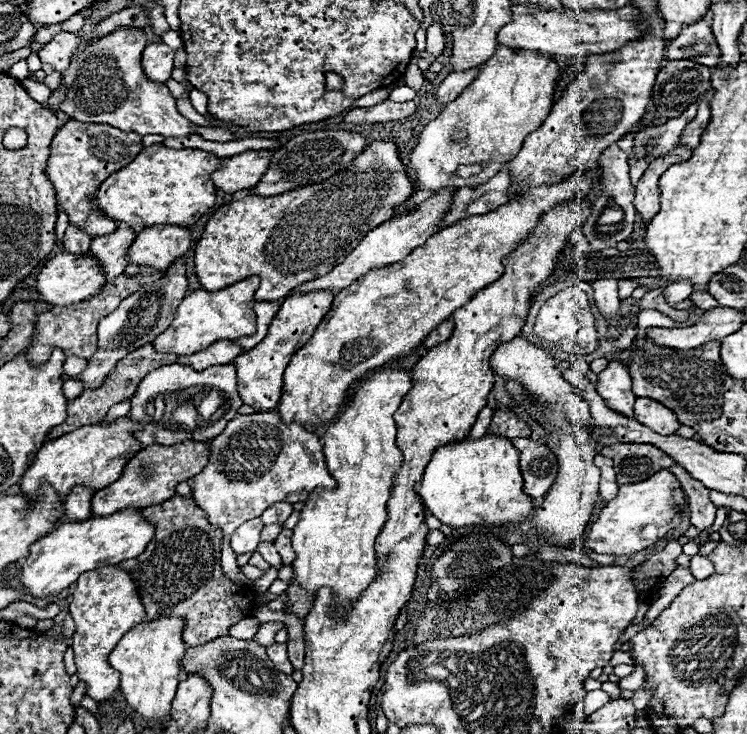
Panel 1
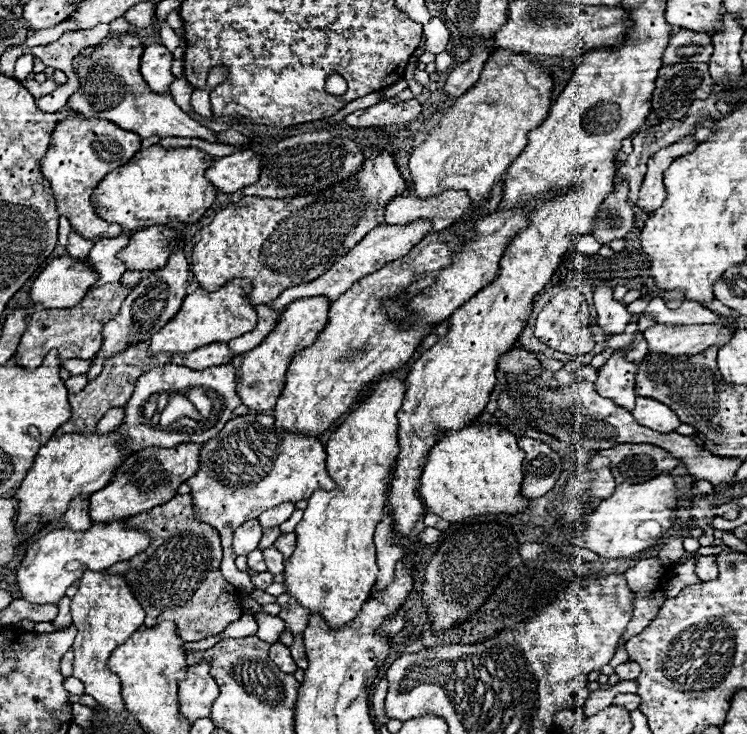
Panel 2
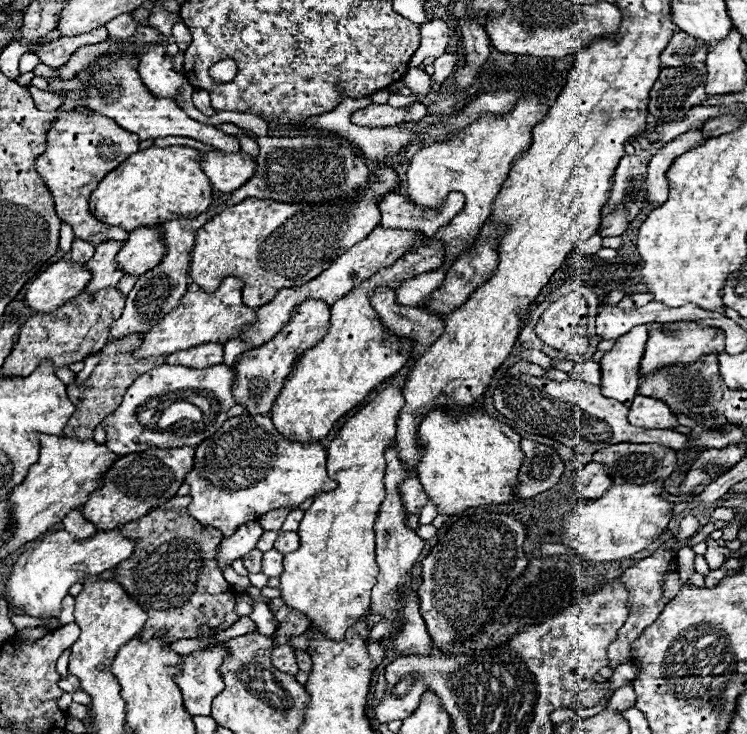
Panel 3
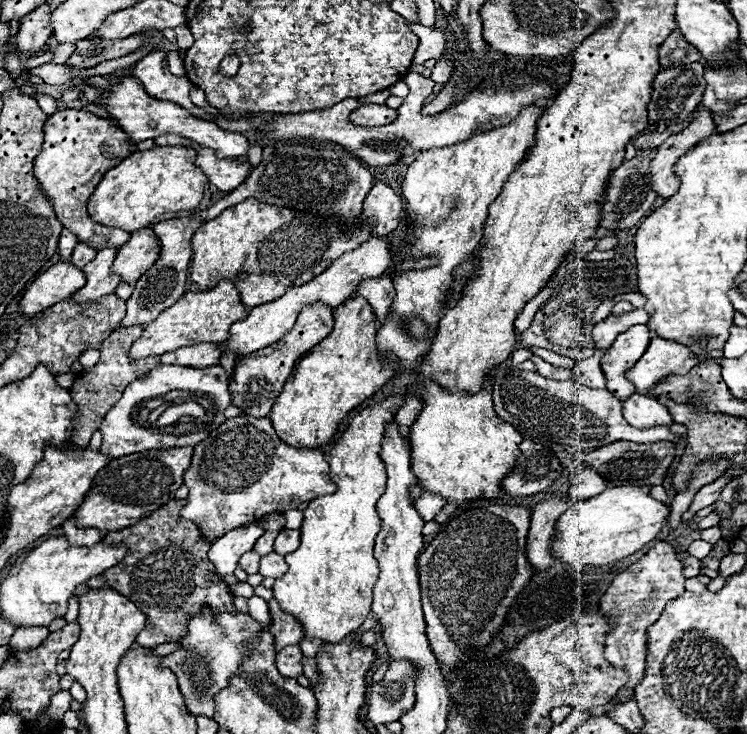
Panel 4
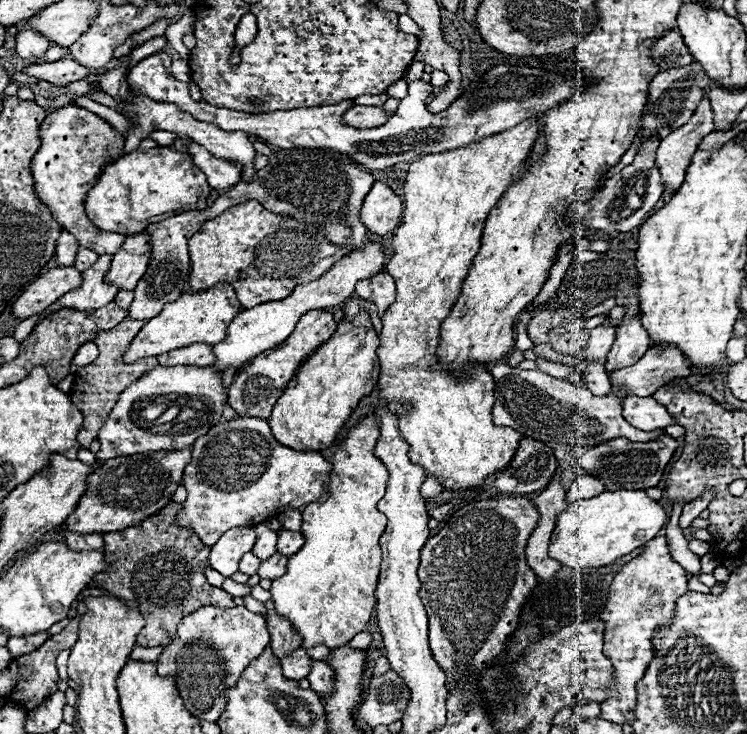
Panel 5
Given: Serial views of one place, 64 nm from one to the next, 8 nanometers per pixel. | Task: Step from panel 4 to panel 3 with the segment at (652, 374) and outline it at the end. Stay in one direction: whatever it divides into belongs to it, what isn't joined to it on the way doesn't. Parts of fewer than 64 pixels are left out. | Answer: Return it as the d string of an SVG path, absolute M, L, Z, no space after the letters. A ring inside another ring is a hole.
M684 324L676 330L666 330L662 326L654 326L648 330L648 342L646 342L646 354L642 356L640 364L640 378L648 376L650 372L656 372L658 368L666 364L690 364L694 360L700 360L706 352L722 352L726 346L726 334L720 328L712 326L700 326L700 324Z

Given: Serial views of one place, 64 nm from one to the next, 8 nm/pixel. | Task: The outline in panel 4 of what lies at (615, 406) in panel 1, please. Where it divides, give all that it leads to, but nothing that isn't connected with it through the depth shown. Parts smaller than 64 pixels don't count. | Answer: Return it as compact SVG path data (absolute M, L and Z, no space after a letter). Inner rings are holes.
M636 324L628 328L624 334L618 334L614 344L602 356L602 372L606 376L606 390L618 400L626 402L634 392L634 384L626 380L626 372L634 368L642 352L646 352L650 344L650 330L644 324Z

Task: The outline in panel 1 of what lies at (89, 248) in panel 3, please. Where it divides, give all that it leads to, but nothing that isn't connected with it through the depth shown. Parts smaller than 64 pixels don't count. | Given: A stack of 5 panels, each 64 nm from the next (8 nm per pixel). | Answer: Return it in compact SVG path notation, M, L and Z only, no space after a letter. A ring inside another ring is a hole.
M70 224L64 232L64 248L68 252L74 252L74 254L86 254L90 250L90 242L92 242L92 236L88 236L86 232L82 232L80 228L76 228L74 224Z

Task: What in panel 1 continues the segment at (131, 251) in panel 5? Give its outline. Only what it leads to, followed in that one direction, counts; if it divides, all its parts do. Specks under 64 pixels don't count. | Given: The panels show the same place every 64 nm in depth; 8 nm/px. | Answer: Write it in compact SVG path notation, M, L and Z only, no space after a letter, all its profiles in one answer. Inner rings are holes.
M148 226L128 248L130 264L166 270L172 260L182 258L192 246L192 234L182 226Z

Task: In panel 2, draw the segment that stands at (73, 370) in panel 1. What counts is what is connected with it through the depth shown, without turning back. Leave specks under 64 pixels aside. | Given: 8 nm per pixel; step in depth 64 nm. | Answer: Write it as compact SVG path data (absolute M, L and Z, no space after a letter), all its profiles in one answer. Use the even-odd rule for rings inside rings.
M68 360L68 362L64 362L62 364L62 368L66 368L72 376L80 376L80 374L84 374L88 368L90 368L90 362L88 360Z

